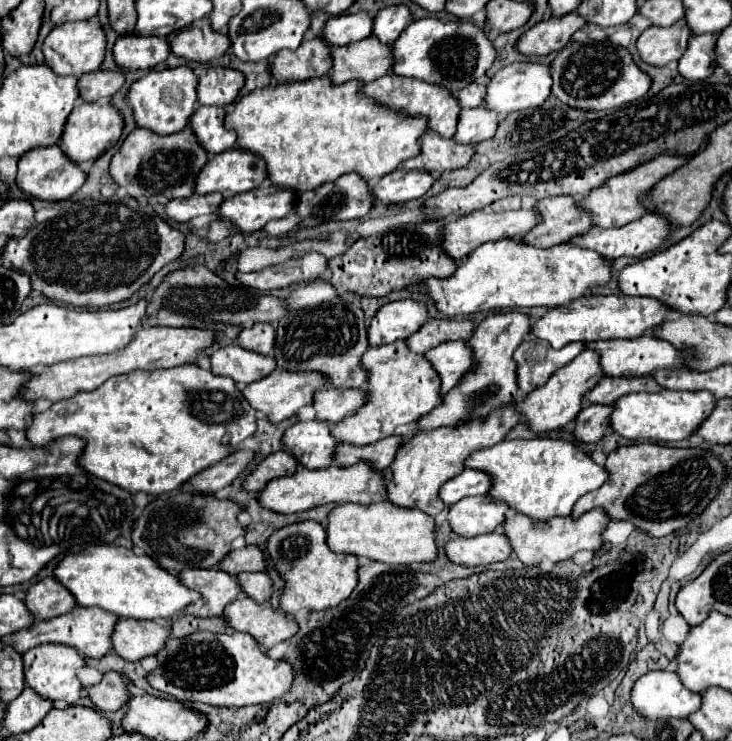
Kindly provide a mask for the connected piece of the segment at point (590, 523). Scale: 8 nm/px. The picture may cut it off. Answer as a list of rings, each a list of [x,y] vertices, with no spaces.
[[[596,507],[580,517],[552,517],[548,521],[532,521],[530,517],[518,513],[518,511],[508,511],[508,519],[504,521],[504,533],[508,535],[514,553],[524,565],[540,565],[544,559],[550,559],[554,563],[572,559],[574,553],[578,551],[600,551],[602,549],[602,533],[608,525],[610,517],[606,515],[604,509]]]

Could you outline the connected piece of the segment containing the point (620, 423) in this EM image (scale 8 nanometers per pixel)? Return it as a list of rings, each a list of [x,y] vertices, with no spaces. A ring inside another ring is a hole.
[[[658,391],[658,393],[632,393],[614,403],[610,427],[626,439],[646,439],[654,443],[680,441],[696,433],[704,419],[716,407],[716,397],[708,391]]]

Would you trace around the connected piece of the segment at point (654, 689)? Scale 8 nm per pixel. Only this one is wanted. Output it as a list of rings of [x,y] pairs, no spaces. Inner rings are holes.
[[[652,671],[634,683],[630,703],[646,721],[686,719],[700,707],[700,695],[688,691],[674,671]]]

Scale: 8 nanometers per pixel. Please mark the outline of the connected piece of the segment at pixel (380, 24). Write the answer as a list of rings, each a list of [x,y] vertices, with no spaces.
[[[394,5],[384,7],[374,15],[372,21],[372,35],[386,45],[392,45],[392,41],[398,39],[402,29],[412,21],[410,11],[406,5]]]

